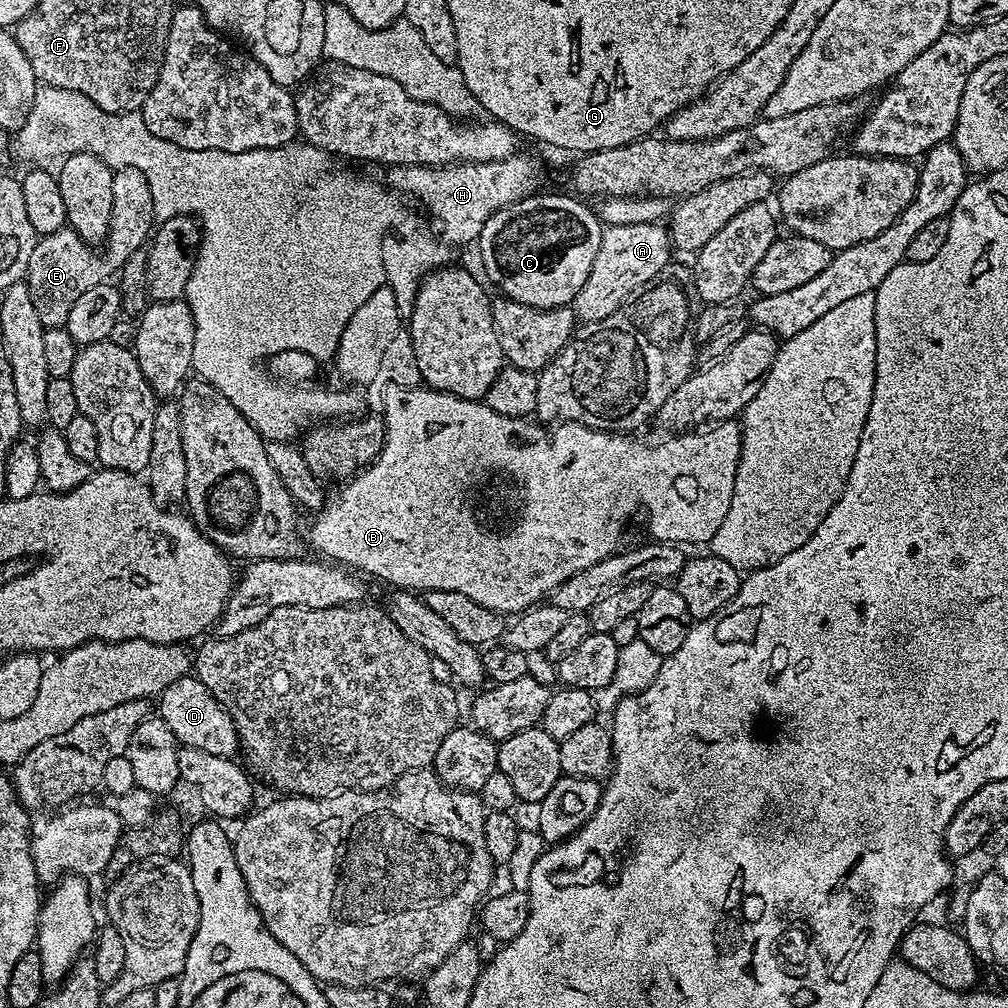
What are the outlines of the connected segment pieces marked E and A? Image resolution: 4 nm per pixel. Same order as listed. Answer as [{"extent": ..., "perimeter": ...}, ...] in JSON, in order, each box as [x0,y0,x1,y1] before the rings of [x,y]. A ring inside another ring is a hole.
[{"extent":[26,166,154,328],"perimeter":[[[120,166],[113,171],[112,181],[114,182],[114,210],[110,214],[110,230],[104,253],[99,256],[99,251],[85,246],[84,240],[78,238],[78,234],[73,231],[67,233],[68,241],[64,244],[64,232],[55,232],[49,236],[41,236],[34,246],[34,254],[30,254],[28,263],[28,275],[26,283],[30,290],[30,298],[34,301],[34,310],[38,310],[38,318],[42,318],[44,328],[62,328],[68,323],[70,306],[78,302],[79,296],[86,294],[90,286],[98,286],[105,283],[123,266],[126,258],[130,257],[134,251],[145,247],[149,243],[154,232],[154,198],[150,198],[150,182],[146,182],[146,174],[138,170],[135,166]]]},{"extent":[574,223,674,321],"perimeter":[[[663,223],[610,224],[604,228],[602,242],[594,266],[590,268],[590,278],[586,286],[578,290],[574,301],[574,311],[581,321],[605,320],[614,310],[618,310],[625,300],[639,292],[640,287],[658,274],[673,259],[674,245],[669,229]]]}]

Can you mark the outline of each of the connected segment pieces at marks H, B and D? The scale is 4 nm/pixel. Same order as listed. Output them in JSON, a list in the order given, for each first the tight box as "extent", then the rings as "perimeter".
[{"extent":[387,154,544,245],"perimeter":[[[523,154],[498,162],[457,162],[439,166],[397,164],[387,172],[387,183],[397,193],[413,196],[421,204],[419,207],[430,217],[431,227],[445,245],[479,241],[482,226],[495,212],[537,195],[544,184],[543,166],[534,157]]]},{"extent":[312,383,742,614],"perimeter":[[[389,383],[384,392],[384,412],[382,411],[382,419],[384,421],[384,445],[382,450],[376,455],[376,460],[373,464],[369,464],[367,468],[356,473],[347,482],[341,483],[340,488],[336,493],[327,497],[326,503],[315,513],[316,521],[312,524],[312,544],[321,552],[321,557],[327,558],[329,561],[335,562],[340,566],[347,566],[349,569],[355,570],[357,573],[363,574],[365,577],[377,576],[380,580],[385,580],[386,583],[392,584],[396,590],[446,590],[447,592],[461,592],[466,594],[466,598],[474,598],[474,602],[478,602],[480,606],[486,606],[490,610],[501,614],[519,614],[527,608],[531,608],[543,601],[545,598],[551,597],[558,586],[562,586],[562,582],[566,582],[570,578],[574,578],[574,574],[578,574],[578,570],[586,570],[588,566],[594,566],[600,563],[601,560],[608,556],[614,556],[621,551],[624,540],[624,527],[628,524],[628,519],[635,514],[639,508],[644,508],[644,512],[649,516],[648,528],[652,531],[651,539],[656,542],[665,544],[679,544],[681,546],[689,546],[688,544],[704,544],[707,545],[714,538],[714,534],[718,534],[718,526],[722,526],[722,521],[726,518],[726,510],[730,510],[730,498],[734,498],[734,478],[738,474],[738,462],[740,461],[740,447],[742,446],[742,438],[740,437],[741,425],[736,420],[725,420],[723,424],[717,424],[709,427],[707,430],[689,430],[679,434],[668,434],[665,440],[660,440],[657,444],[647,444],[644,440],[635,440],[635,435],[621,434],[619,432],[599,432],[597,428],[587,428],[581,424],[570,424],[567,422],[557,423],[547,432],[547,427],[541,426],[539,423],[533,422],[531,419],[522,416],[507,416],[506,414],[498,414],[494,410],[490,410],[490,406],[478,400],[463,400],[449,392],[438,392],[435,388],[427,386],[408,387],[406,385],[396,385]]]},{"extent":[158,674,240,758],"perimeter":[[[189,674],[174,682],[158,697],[160,703],[159,719],[175,734],[177,741],[183,747],[197,748],[206,754],[218,754],[229,758],[237,755],[240,738],[236,735],[236,727],[228,711],[221,706],[202,686],[202,682],[195,675]]]}]

